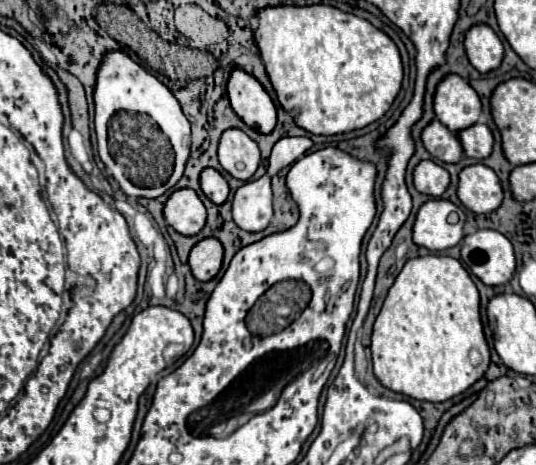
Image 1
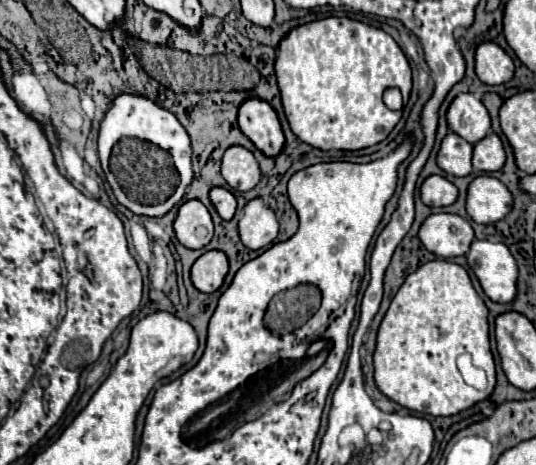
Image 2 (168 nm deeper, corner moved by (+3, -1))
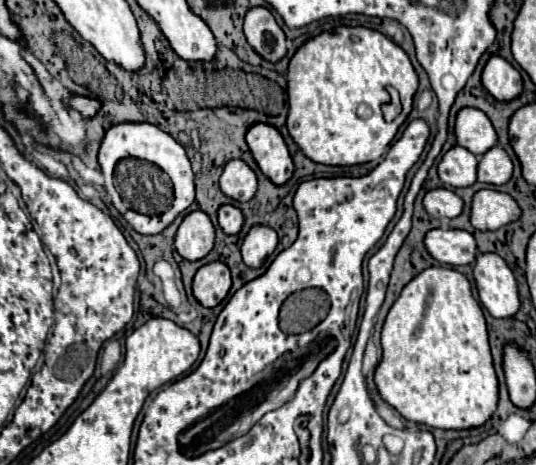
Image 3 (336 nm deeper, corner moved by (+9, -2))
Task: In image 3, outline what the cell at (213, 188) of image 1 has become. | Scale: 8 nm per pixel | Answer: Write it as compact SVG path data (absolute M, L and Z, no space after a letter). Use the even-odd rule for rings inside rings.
M220 206L218 210L218 222L226 234L240 234L244 226L244 214L234 206Z

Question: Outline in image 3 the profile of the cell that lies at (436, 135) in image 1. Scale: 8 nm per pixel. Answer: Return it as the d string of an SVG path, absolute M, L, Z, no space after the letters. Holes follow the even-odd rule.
M462 146L448 150L438 166L440 180L452 188L466 188L476 182L478 158Z

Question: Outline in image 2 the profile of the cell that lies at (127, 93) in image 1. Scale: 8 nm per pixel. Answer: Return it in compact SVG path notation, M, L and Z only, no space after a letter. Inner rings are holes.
M122 93L110 103L98 131L98 157L106 179L124 207L142 217L168 213L192 181L190 137L174 113L142 93Z

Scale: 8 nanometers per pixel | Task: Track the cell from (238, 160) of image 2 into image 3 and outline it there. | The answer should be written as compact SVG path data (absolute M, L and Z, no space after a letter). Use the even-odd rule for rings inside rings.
M230 160L220 176L220 190L238 202L248 202L256 194L256 174L242 160Z

